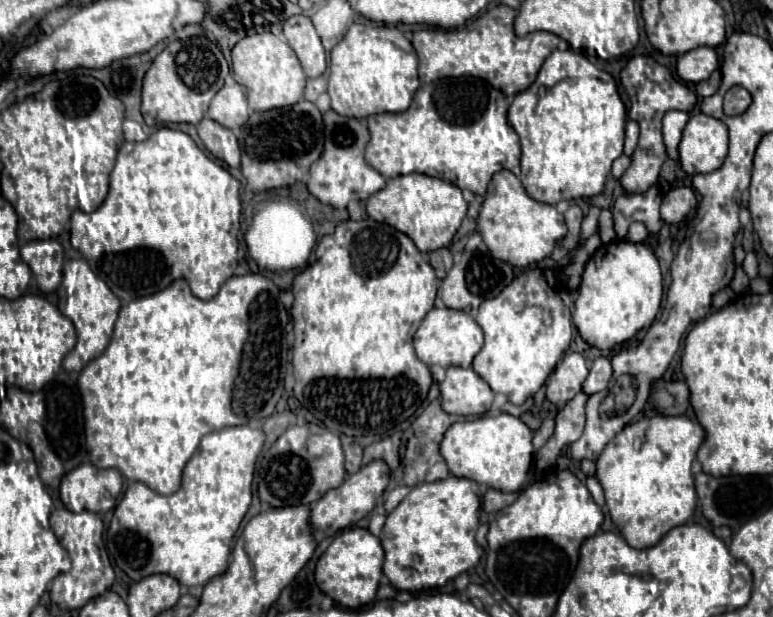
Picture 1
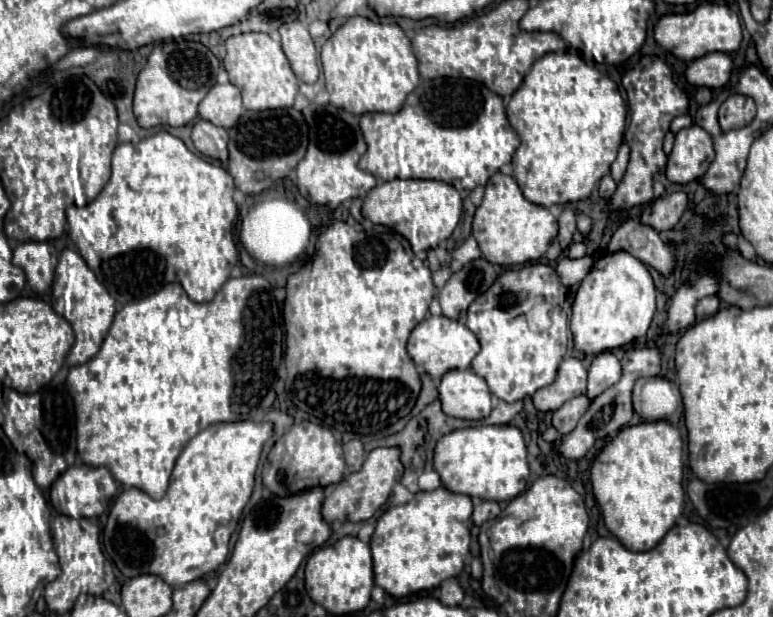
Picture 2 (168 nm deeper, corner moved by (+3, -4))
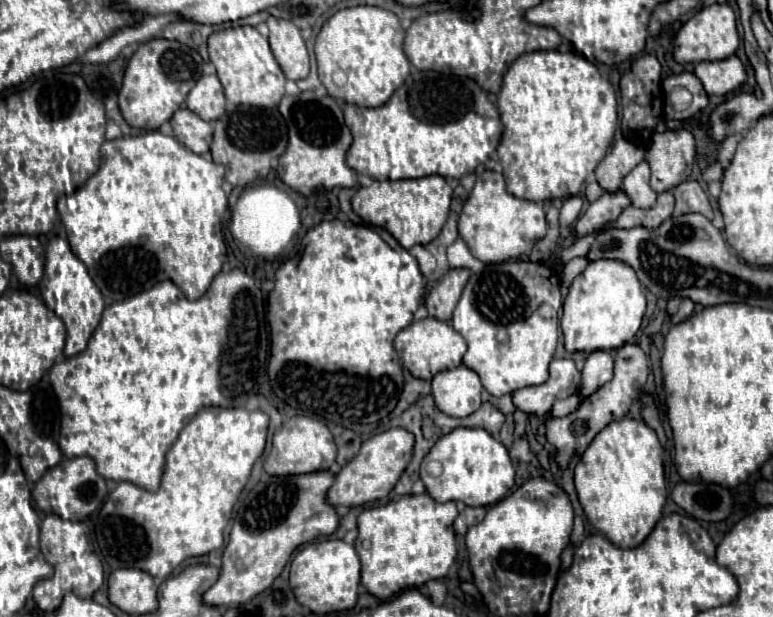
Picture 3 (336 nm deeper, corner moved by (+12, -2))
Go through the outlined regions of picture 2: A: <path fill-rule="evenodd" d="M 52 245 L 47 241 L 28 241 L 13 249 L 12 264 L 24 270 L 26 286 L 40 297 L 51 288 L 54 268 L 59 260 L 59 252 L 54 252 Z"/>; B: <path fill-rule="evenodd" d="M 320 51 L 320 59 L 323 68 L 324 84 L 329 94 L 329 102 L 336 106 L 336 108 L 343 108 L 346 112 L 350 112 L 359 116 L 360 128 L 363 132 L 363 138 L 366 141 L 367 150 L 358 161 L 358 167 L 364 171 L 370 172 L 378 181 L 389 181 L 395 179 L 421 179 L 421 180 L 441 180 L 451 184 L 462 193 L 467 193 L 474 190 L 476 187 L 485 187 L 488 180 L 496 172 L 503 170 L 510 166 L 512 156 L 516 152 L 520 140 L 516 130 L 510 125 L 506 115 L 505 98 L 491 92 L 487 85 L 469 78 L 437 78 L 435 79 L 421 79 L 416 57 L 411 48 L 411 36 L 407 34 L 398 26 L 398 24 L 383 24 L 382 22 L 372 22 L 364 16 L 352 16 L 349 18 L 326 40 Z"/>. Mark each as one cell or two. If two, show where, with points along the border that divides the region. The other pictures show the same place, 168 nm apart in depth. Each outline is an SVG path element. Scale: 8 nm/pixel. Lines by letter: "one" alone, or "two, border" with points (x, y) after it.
A: one
B: two, border (421, 79), (397, 111), (366, 112), (359, 116)

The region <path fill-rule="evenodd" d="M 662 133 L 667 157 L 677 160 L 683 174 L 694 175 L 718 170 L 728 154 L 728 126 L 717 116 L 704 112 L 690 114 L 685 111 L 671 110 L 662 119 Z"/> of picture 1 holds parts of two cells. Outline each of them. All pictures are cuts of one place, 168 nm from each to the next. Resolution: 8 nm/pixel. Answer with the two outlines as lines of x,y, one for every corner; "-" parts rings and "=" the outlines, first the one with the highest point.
671,110
665,113
662,119
662,133
667,157
679,160
679,143
682,140
683,129
687,125
690,113
680,110
=
691,114
679,143
680,170
694,175
718,170
728,154
728,126
717,116

